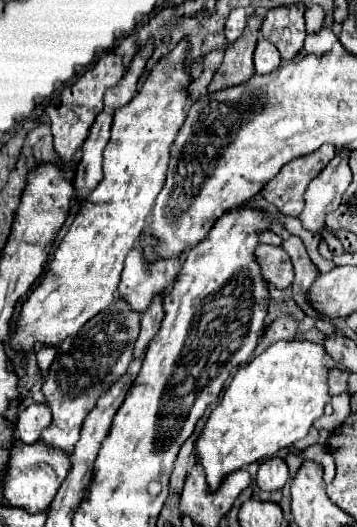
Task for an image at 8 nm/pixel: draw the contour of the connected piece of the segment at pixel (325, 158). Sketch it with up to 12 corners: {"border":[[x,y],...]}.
{"border":[[335,145],[297,157],[263,187],[283,215],[303,211],[307,185],[333,159]]}

